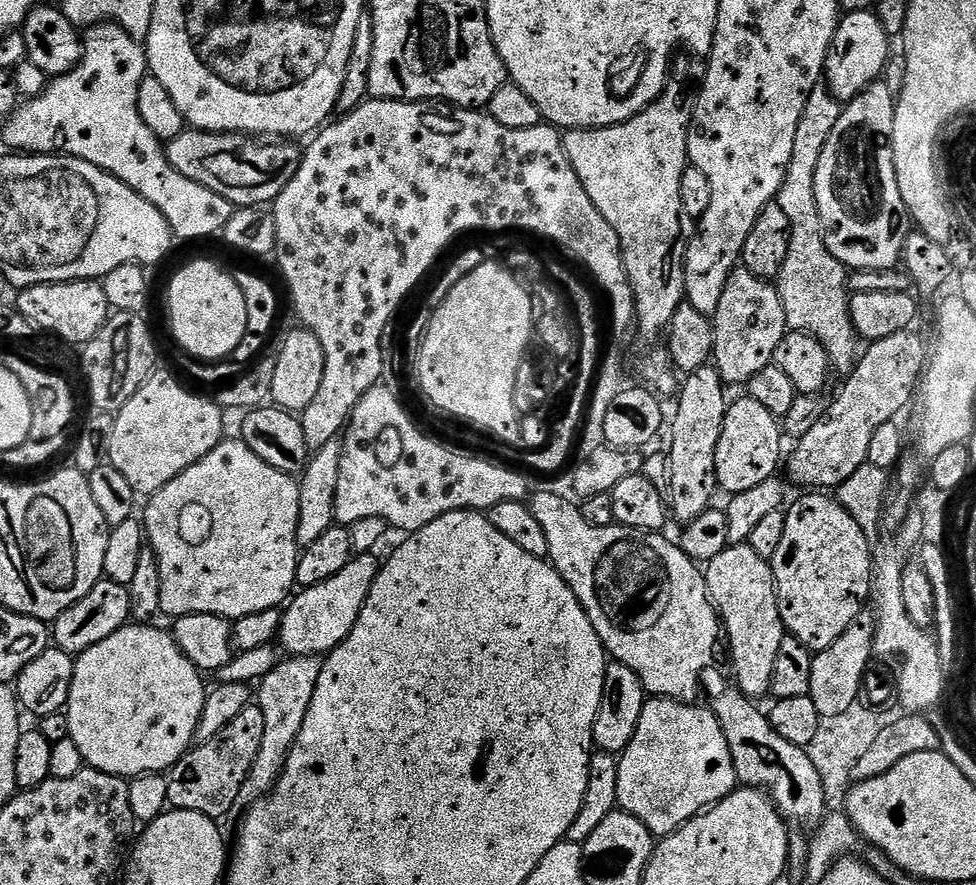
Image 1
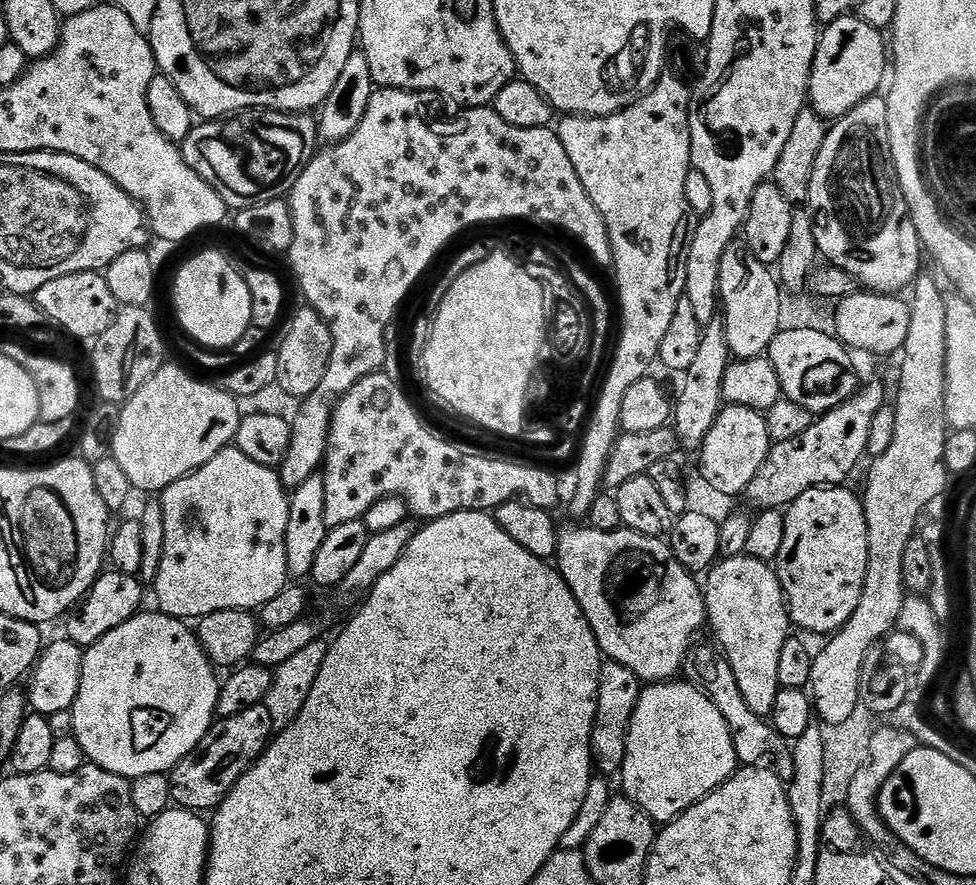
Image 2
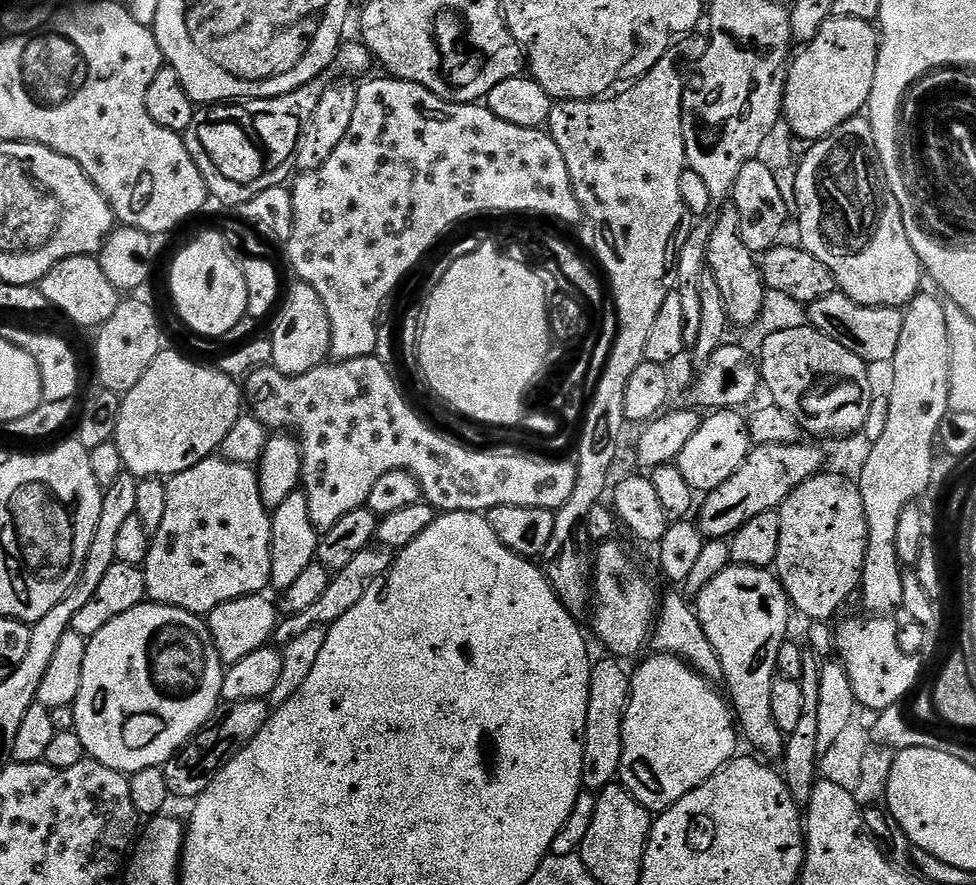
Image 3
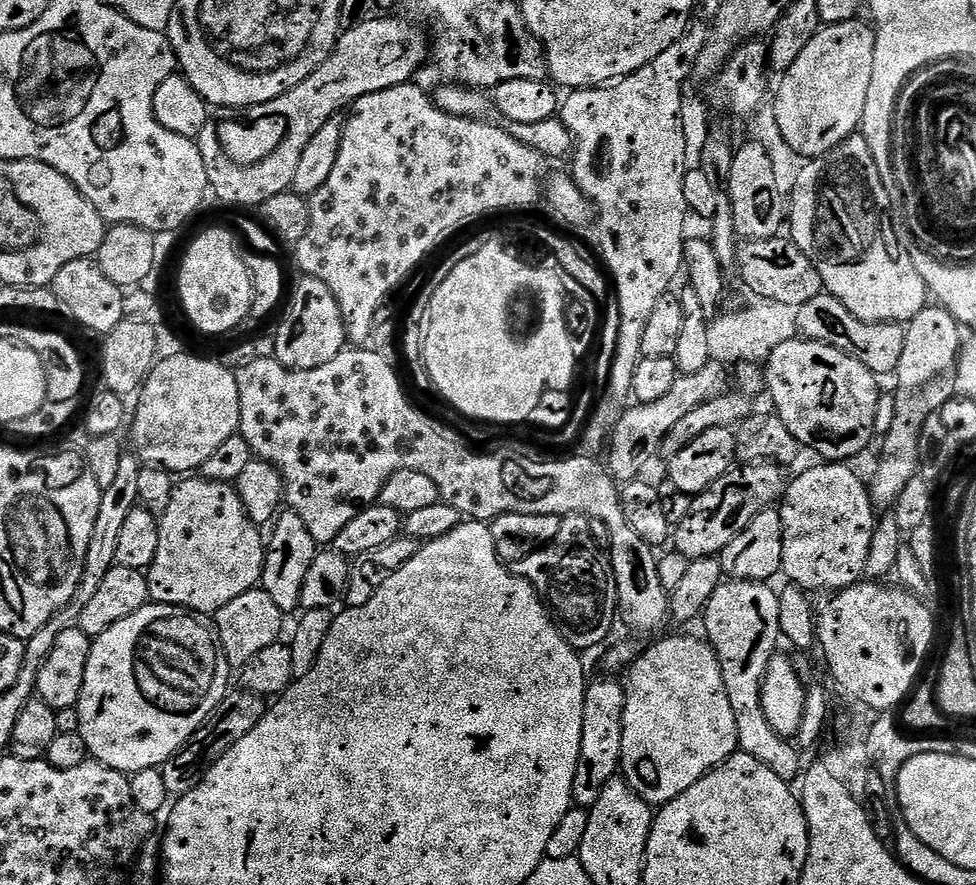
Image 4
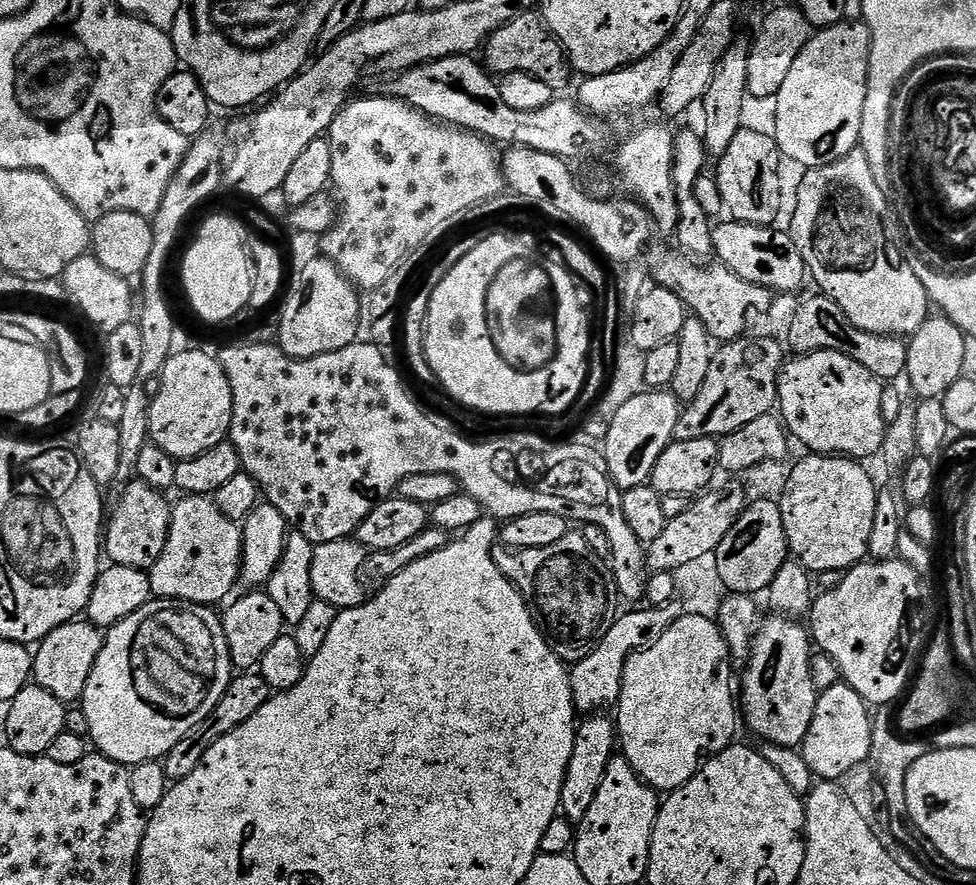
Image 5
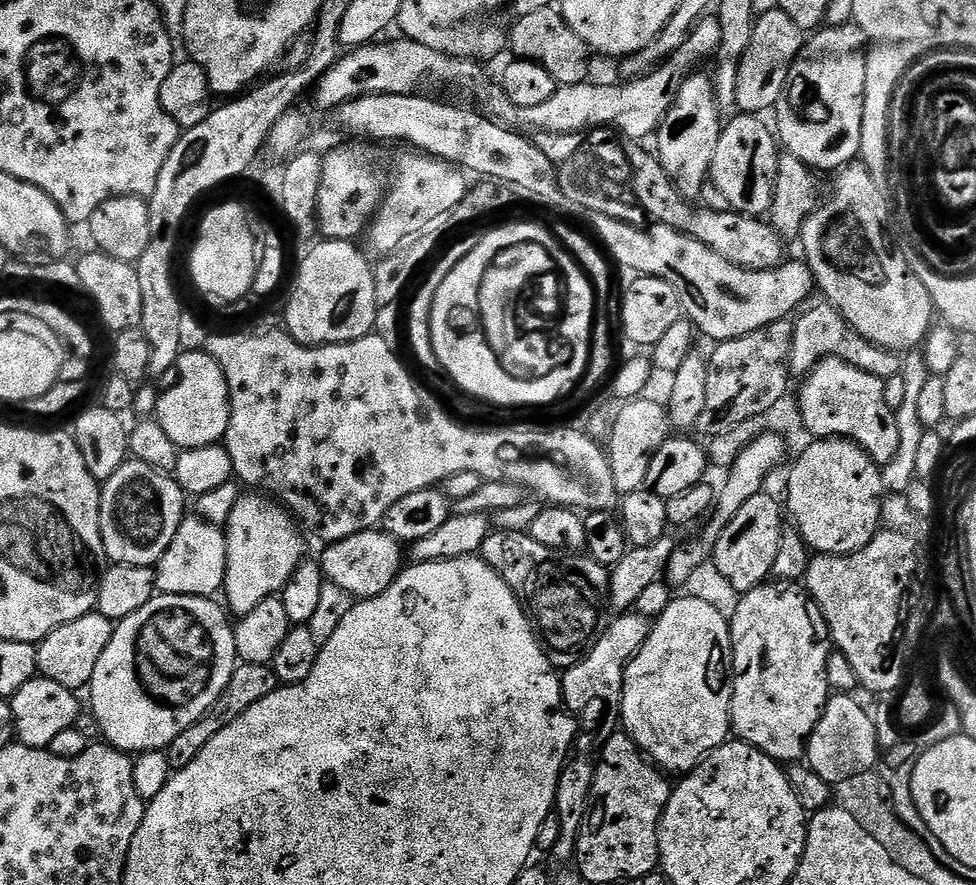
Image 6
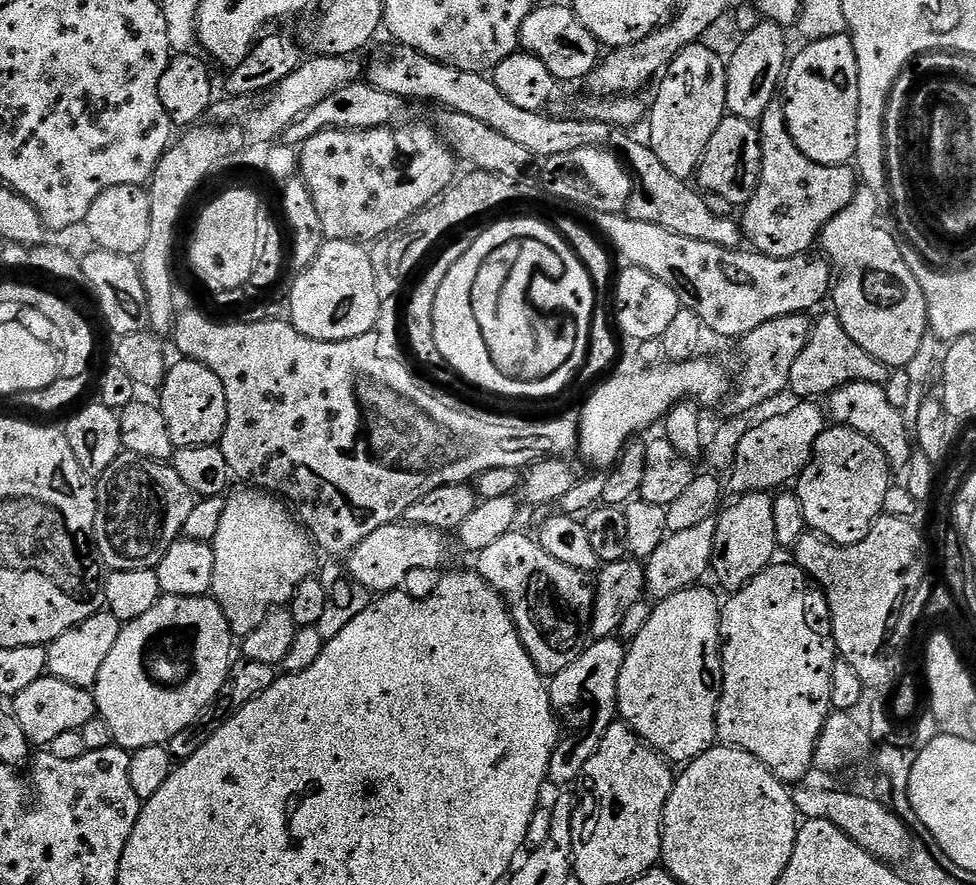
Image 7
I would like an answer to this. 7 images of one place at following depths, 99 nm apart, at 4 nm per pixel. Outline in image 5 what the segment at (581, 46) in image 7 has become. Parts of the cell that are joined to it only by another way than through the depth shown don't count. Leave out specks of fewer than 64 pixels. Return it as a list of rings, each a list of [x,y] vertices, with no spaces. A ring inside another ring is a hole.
[[[527,12],[514,18],[514,22],[502,26],[502,30],[489,36],[482,56],[485,56],[483,59],[493,73],[500,76],[511,72],[530,74],[534,78],[539,78],[541,82],[546,82],[546,86],[554,90],[566,87],[568,79],[574,76],[574,69],[568,63],[568,53],[564,51],[564,47],[560,45],[556,37],[548,31],[548,25],[536,12]]]

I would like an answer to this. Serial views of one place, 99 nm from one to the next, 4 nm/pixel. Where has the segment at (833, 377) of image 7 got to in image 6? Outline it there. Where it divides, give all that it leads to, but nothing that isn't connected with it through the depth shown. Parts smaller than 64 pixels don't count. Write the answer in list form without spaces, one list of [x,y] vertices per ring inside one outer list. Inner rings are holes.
[[[820,302],[817,308],[809,312],[799,313],[800,321],[795,321],[792,329],[792,349],[788,366],[793,377],[803,378],[824,360],[830,356],[836,356],[847,364],[853,364],[856,368],[866,370],[866,374],[874,374],[874,378],[885,381],[901,374],[902,360],[895,352],[888,352],[885,348],[879,348],[874,342],[864,340],[842,318],[837,308],[827,302]]]

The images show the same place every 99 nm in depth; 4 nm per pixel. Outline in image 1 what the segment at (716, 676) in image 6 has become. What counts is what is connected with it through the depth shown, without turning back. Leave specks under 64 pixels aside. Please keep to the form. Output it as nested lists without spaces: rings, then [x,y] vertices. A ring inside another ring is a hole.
[[[663,698],[645,699],[642,718],[638,718],[638,730],[630,746],[619,757],[618,805],[642,822],[653,834],[663,838],[677,832],[686,822],[712,808],[721,800],[736,791],[738,781],[734,770],[734,758],[730,758],[730,746],[726,746],[726,734],[712,713],[711,707],[699,708],[699,703]]]

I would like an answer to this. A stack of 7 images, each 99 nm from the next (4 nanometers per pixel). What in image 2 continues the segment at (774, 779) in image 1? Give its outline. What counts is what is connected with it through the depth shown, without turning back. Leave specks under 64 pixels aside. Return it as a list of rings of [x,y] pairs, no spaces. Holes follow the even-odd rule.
[[[697,643],[688,651],[682,669],[683,679],[705,692],[710,702],[718,706],[722,718],[726,718],[726,726],[730,726],[730,738],[734,742],[736,758],[743,767],[770,770],[778,779],[790,781],[794,774],[794,758],[789,741],[777,734],[765,717],[754,714],[754,710],[746,706],[746,698],[742,698],[742,690],[738,690],[738,678],[734,678],[730,662],[709,644]]]

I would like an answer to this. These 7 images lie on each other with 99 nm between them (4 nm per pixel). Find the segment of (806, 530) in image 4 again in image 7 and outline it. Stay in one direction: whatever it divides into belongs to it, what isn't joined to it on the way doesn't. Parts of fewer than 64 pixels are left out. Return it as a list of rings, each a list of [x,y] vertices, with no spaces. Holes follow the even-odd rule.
[[[826,427],[813,447],[812,459],[794,484],[794,493],[801,500],[807,527],[834,544],[862,542],[862,538],[870,534],[874,522],[884,512],[886,492],[894,484],[891,474],[893,475],[886,454],[870,438],[852,428]]]

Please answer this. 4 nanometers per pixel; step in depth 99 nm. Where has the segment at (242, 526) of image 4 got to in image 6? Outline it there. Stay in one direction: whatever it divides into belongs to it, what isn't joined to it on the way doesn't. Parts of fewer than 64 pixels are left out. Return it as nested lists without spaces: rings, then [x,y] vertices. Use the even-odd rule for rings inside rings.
[[[189,515],[178,526],[174,542],[154,566],[157,589],[165,596],[215,597],[224,585],[226,570],[226,544],[223,531],[215,524],[207,524],[199,516]]]

